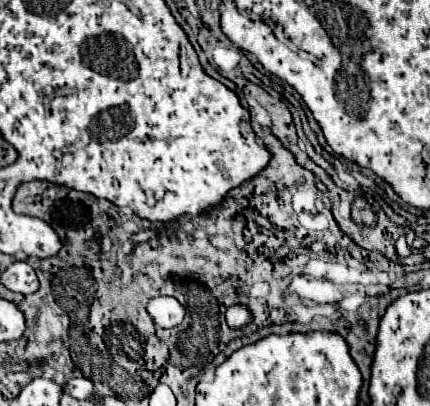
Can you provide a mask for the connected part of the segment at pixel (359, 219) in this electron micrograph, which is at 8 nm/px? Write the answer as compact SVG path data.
M356 198L352 202L352 220L356 224L374 224L374 212L364 198Z

